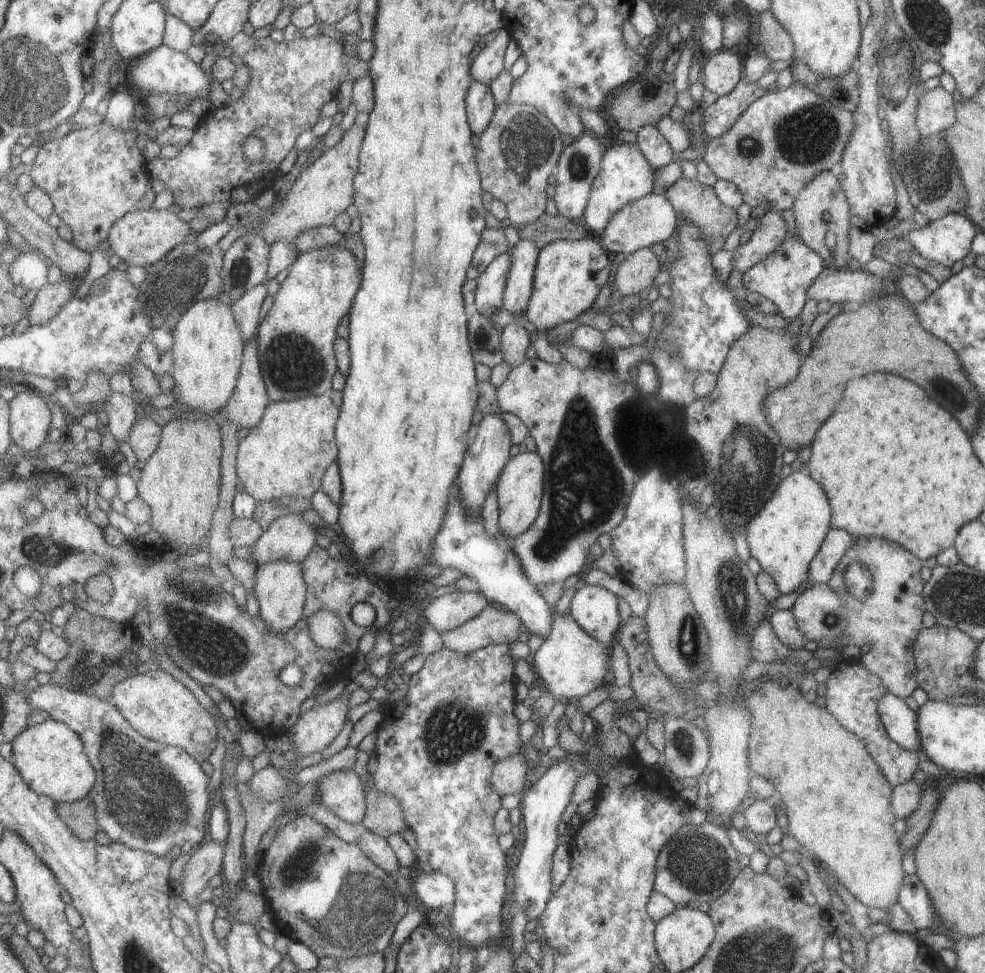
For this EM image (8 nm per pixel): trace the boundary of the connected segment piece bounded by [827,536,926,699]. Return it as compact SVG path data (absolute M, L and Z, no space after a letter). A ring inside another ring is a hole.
M879 536L858 537L856 544L836 564L827 582L848 610L848 626L842 636L838 637L841 642L840 649L849 644L860 647L870 644L871 657L865 659L865 665L872 670L872 674L880 678L887 693L903 699L919 688L913 648L918 632L923 628L922 620L926 612L924 582L920 577L920 570L922 561L897 542ZM852 562L862 562L871 571L875 570L874 595L867 602L861 602L846 590L844 572Z

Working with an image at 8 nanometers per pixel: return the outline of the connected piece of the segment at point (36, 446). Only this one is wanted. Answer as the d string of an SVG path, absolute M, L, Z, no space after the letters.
M29 387L11 400L11 408L15 444L30 454L39 452L52 430L52 408L44 393Z

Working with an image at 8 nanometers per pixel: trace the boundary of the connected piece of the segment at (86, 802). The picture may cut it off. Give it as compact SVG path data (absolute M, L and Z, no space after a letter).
M88 795L78 802L59 803L58 812L78 838L87 841L98 838L101 826L98 820L98 806L92 796Z

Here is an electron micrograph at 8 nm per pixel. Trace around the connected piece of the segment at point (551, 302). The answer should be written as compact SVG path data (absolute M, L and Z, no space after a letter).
M592 235L586 240L553 242L543 248L540 254L536 270L536 290L534 290L526 316L538 328L539 332L552 330L566 322L574 321L592 308L594 300L600 294L600 288L604 284L608 284L608 278L610 278L610 258L608 258L606 250L596 240L592 240Z

